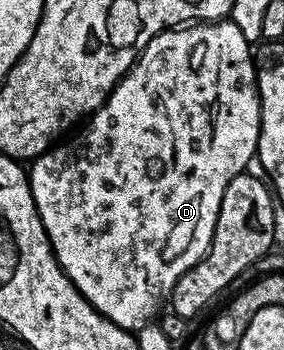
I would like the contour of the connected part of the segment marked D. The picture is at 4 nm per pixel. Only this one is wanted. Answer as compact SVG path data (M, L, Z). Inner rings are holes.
M231 20L186 24L181 28L160 32L155 38L148 40L129 72L115 84L114 91L106 97L105 104L89 115L85 125L70 136L75 138L70 138L67 142L59 141L29 163L28 177L32 200L44 224L44 232L54 249L56 260L68 280L72 280L76 289L90 301L92 308L112 320L112 324L131 332L139 331L142 326L153 323L159 317L163 309L161 306L167 305L180 276L184 276L184 272L192 269L210 250L216 220L220 216L220 200L224 200L224 188L228 188L234 177L249 167L246 166L249 162L255 161L261 123L262 105L258 99L258 76L252 44Z

